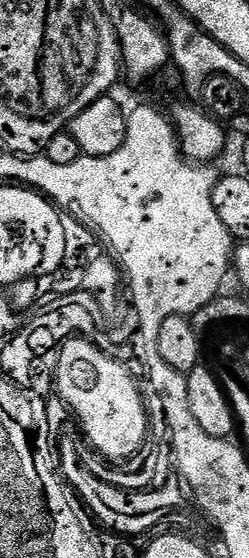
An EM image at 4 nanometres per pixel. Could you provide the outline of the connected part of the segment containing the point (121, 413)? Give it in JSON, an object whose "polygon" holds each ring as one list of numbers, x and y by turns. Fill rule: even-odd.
{"polygon":[[83,338,65,340,59,347,54,387,59,399,83,417,79,425,87,440,110,452,125,452,141,445,148,409,137,394,133,373,120,366,115,356,102,354,98,346]]}

